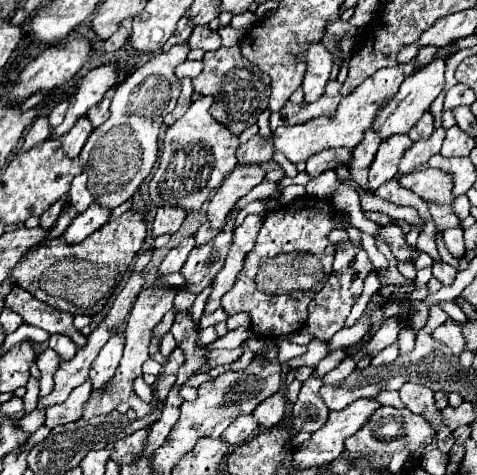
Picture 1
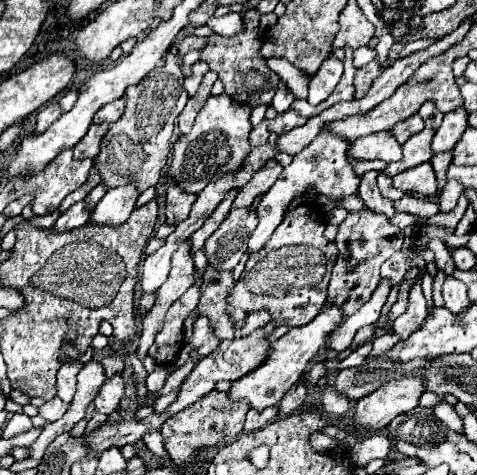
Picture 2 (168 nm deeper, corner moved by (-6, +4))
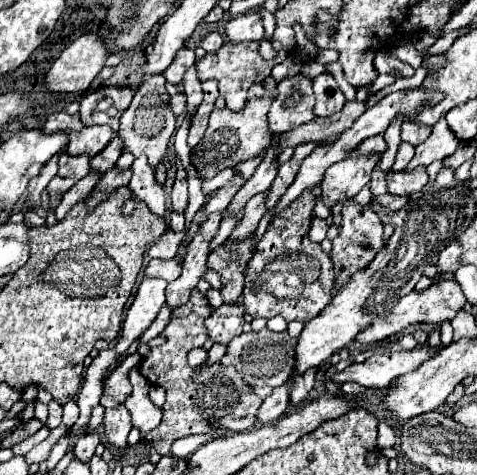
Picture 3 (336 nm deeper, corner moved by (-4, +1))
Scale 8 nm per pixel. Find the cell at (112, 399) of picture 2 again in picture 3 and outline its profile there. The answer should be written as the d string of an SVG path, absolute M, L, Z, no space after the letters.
M108 409L104 415L104 433L108 443L114 449L124 449L128 445L128 433L132 429L132 421L130 421L130 413L128 409Z

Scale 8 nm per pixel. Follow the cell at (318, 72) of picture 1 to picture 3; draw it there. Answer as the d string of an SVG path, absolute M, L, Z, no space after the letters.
M322 73L314 79L314 97L316 97L316 107L314 107L316 117L334 115L346 103L346 97L340 91L336 79L328 73Z

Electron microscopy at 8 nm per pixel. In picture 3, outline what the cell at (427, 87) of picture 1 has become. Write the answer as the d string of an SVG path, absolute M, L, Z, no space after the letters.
M380 155L356 157L356 159L348 157L326 169L320 185L324 205L334 207L336 203L360 193L360 189L370 181L370 173L378 161Z

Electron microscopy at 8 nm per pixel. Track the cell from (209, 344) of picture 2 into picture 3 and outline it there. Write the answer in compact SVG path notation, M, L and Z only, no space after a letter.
M230 303L212 311L212 315L206 319L206 329L214 343L230 343L232 337L242 333L242 329L238 329L242 323L244 323L242 305Z

